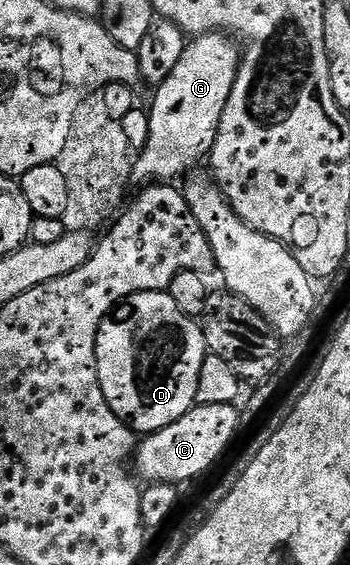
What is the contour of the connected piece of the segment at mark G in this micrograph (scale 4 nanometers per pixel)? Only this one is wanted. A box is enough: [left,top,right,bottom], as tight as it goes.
[130,33,242,187]

